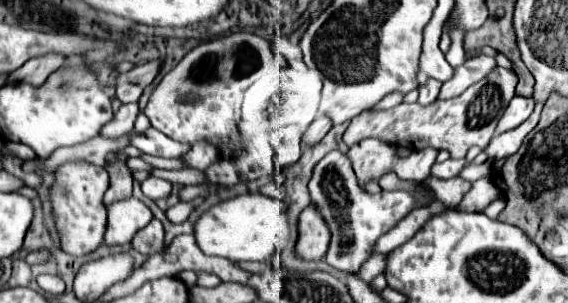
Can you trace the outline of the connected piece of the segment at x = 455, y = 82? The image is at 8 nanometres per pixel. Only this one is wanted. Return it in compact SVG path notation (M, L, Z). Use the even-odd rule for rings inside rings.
M485 54L467 58L463 66L455 68L455 76L449 82L443 84L443 88L439 92L439 98L455 98L455 96L463 94L469 86L483 80L495 66L497 66L495 58L489 58Z

